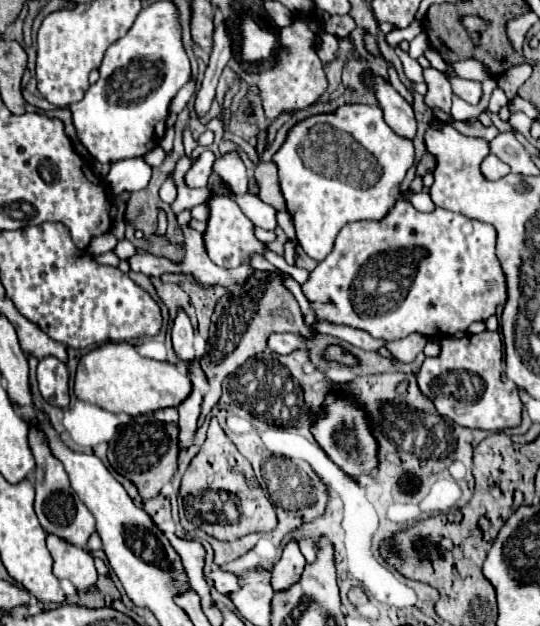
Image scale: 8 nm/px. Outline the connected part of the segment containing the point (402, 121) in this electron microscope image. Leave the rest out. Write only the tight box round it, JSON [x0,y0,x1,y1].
[371,78,417,140]

